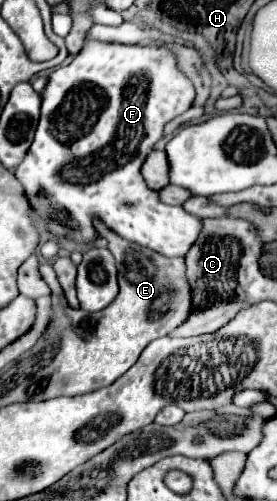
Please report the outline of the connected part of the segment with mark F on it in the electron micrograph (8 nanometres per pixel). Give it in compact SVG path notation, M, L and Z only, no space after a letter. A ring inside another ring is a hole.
M104 42L102 44L86 44L84 52L80 52L72 60L72 64L60 66L50 74L48 84L46 84L46 88L42 92L42 112L40 112L40 122L38 122L38 128L36 128L34 142L32 142L26 158L22 160L22 164L16 168L16 178L18 178L18 182L22 182L26 198L30 198L32 212L42 214L44 224L76 224L76 242L78 244L92 244L96 238L100 238L100 234L98 234L98 230L94 226L94 220L100 220L106 228L114 230L118 236L122 236L124 240L130 240L130 242L134 242L138 246L146 246L146 248L150 248L150 250L154 250L154 252L158 252L162 256L170 256L170 258L172 256L186 256L188 248L192 246L192 242L196 240L196 236L200 232L200 218L186 214L182 210L182 206L166 206L166 204L158 202L158 194L144 184L144 180L140 176L140 166L142 166L144 158L148 156L148 152L154 148L154 144L162 138L166 122L170 122L172 118L186 112L190 108L192 100L194 100L194 88L186 80L186 76L178 72L174 54L170 50L152 48L152 46L104 44Z

